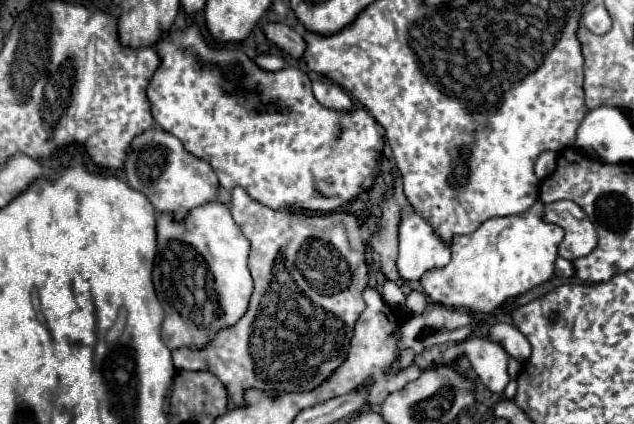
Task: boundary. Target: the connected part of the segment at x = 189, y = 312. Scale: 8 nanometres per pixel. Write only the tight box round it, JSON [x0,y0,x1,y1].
[153,201,253,349]

